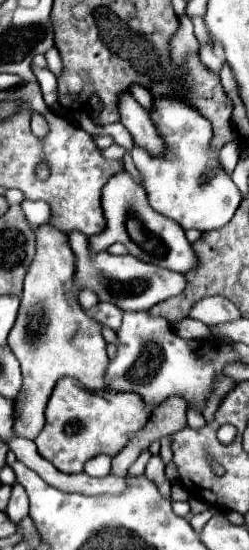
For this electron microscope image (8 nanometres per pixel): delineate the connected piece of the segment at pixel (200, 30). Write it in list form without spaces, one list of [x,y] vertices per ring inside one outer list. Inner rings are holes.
[[[202,17],[191,18],[194,25],[195,36],[201,44],[210,44],[213,46],[212,39],[207,32],[207,28]]]

